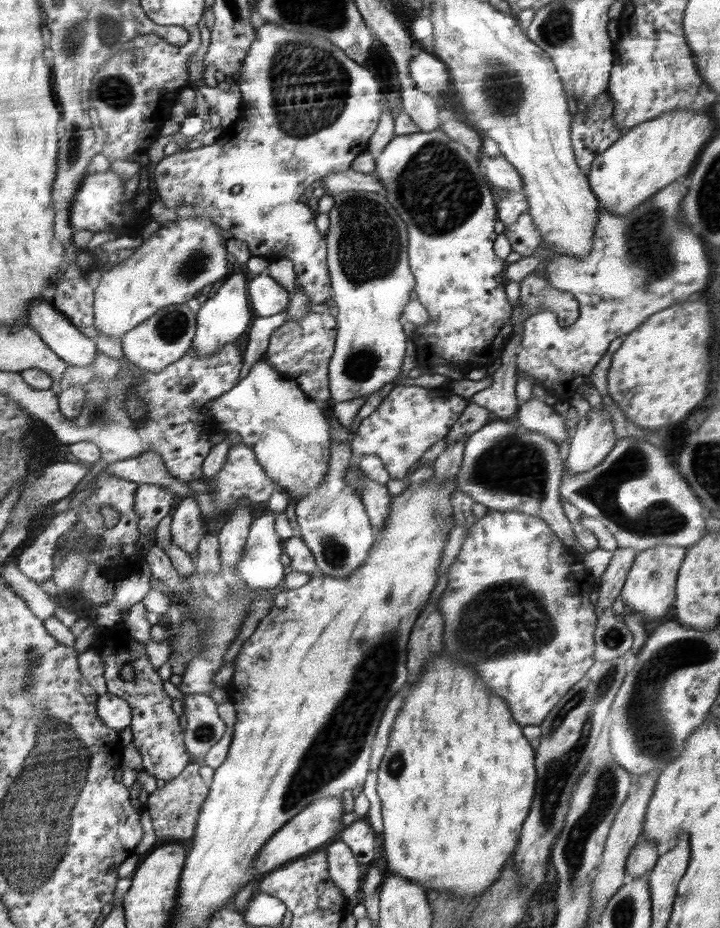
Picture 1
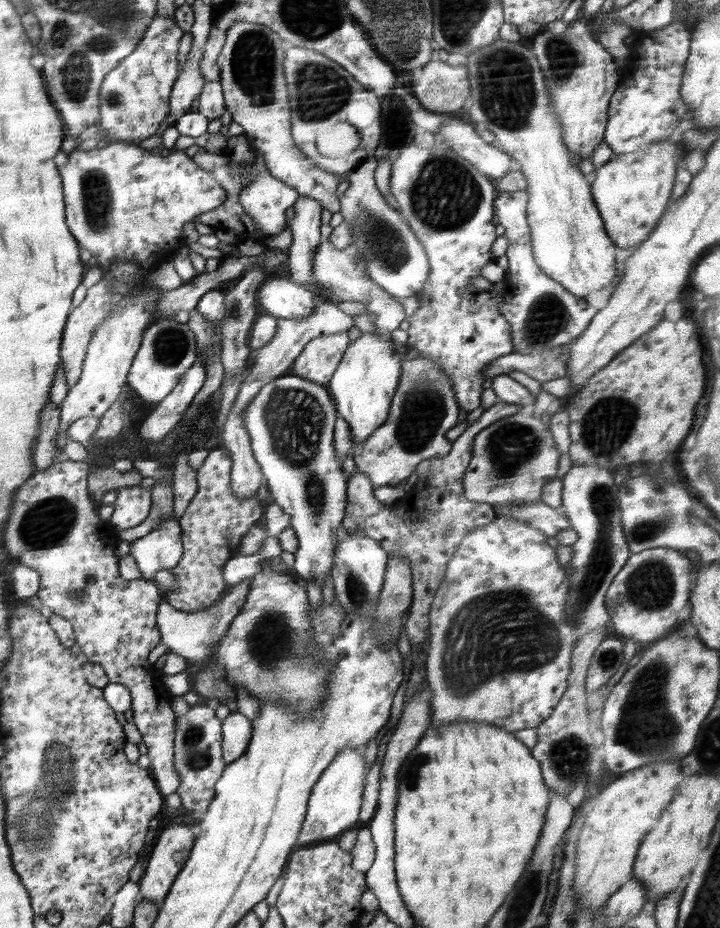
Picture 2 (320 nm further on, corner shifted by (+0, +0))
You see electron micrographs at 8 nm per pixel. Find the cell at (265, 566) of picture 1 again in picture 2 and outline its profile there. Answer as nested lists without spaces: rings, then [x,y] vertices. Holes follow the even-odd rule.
[[[252,577],[243,578],[240,584],[231,585],[229,593],[225,594],[213,607],[193,613],[172,608],[170,603],[162,600],[156,612],[157,625],[161,629],[162,644],[169,646],[170,651],[187,659],[189,663],[204,664],[208,660],[208,656],[216,650],[216,646],[241,611],[253,582],[254,578]]]

